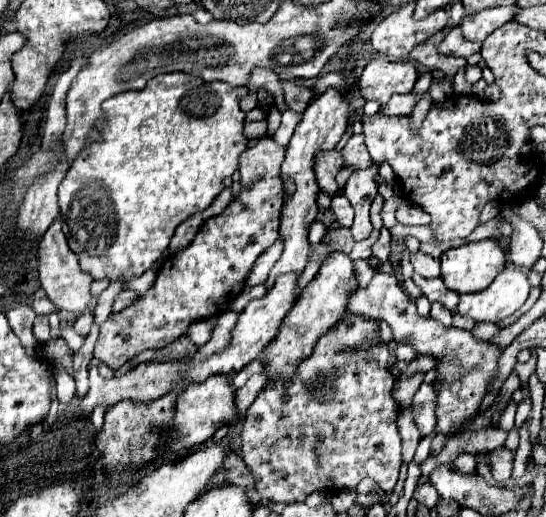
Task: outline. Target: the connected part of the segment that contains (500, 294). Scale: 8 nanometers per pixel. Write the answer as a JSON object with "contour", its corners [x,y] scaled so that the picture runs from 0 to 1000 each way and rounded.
{"contour":[[[929,509],[910,540],[870,571],[841,571],[837,605],[866,621],[910,625],[940,609],[969,571],[969,540],[958,520]]]}

